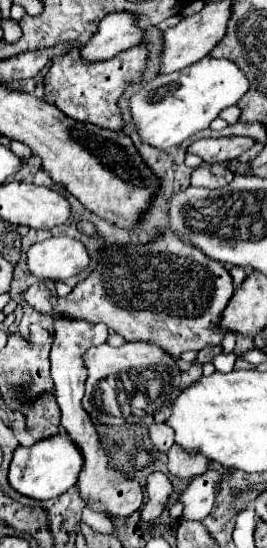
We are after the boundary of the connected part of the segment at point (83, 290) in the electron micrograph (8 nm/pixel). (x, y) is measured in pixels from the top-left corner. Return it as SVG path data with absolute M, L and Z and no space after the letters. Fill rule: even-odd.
M166 228L148 244L112 244L98 250L98 254L98 266L68 296L48 296L46 286L36 282L22 292L22 298L50 318L64 316L94 324L102 322L130 342L154 342L172 356L222 344L224 334L218 330L218 318L234 294L232 276L224 264L206 258L198 248L182 242Z

